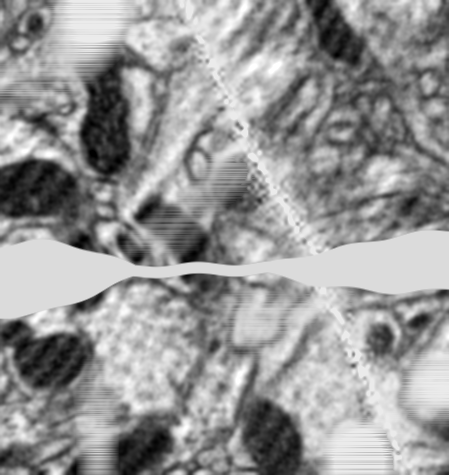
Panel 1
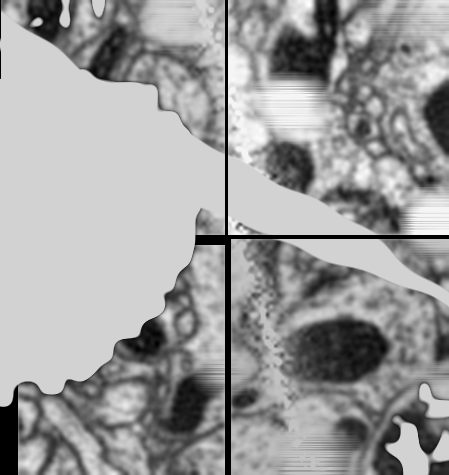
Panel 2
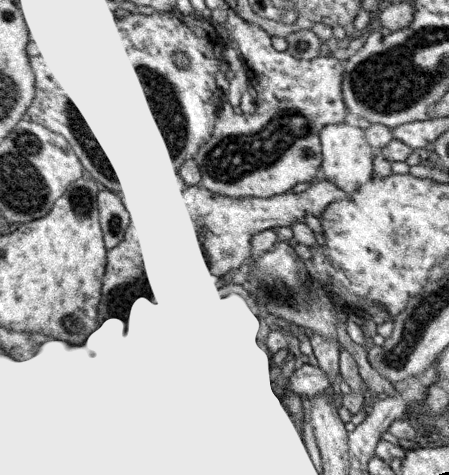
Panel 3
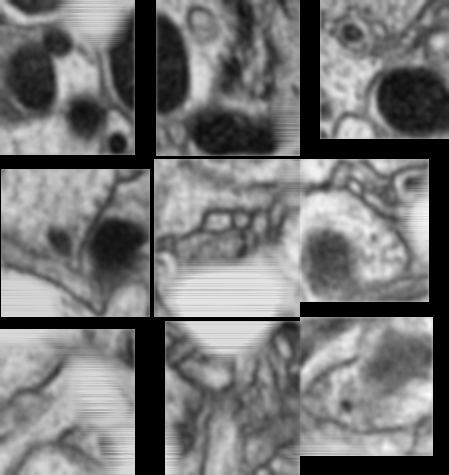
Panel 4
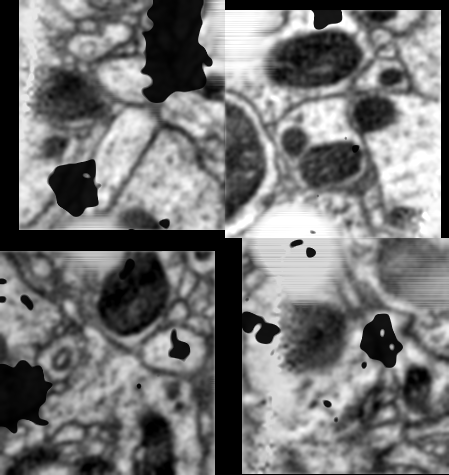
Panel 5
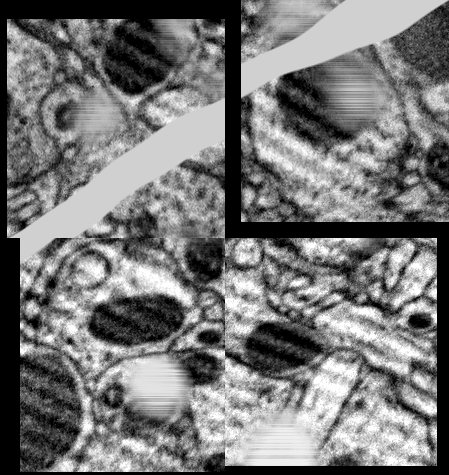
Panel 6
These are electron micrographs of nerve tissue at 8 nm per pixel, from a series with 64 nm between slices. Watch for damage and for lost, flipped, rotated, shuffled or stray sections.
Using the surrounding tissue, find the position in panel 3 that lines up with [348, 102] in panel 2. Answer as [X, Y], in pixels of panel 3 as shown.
[331, 48]

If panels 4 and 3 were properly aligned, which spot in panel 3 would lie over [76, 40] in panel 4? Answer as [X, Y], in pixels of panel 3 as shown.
[44, 139]

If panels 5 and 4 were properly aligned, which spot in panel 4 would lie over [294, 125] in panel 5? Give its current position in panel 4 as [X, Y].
[74, 45]

